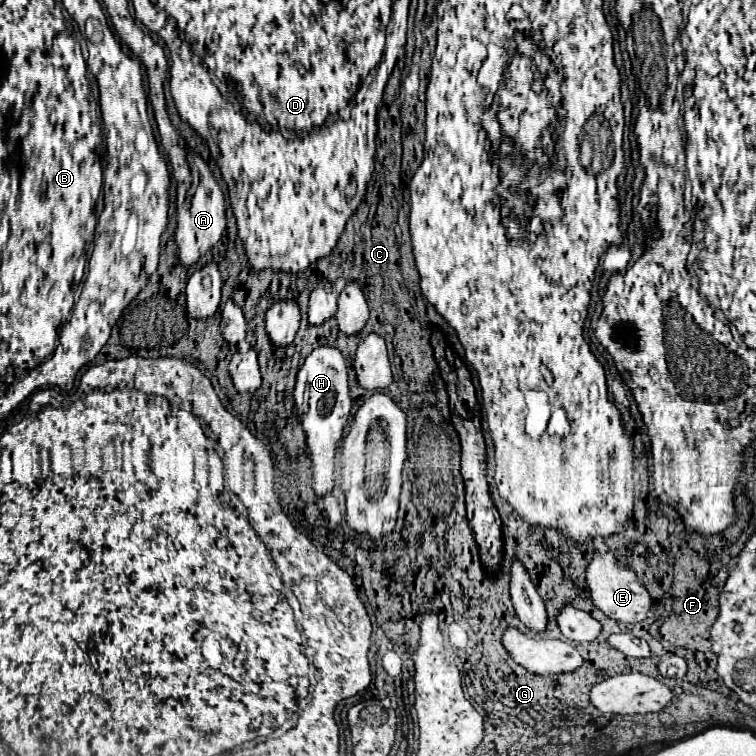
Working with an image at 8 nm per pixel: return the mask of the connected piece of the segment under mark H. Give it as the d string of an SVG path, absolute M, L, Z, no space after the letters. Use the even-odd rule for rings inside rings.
M317 347L307 355L305 363L297 373L295 383L297 413L301 427L307 437L307 449L313 461L313 491L323 497L333 489L333 463L335 449L343 437L343 427L351 413L351 397L347 387L347 365L345 357L337 347Z

